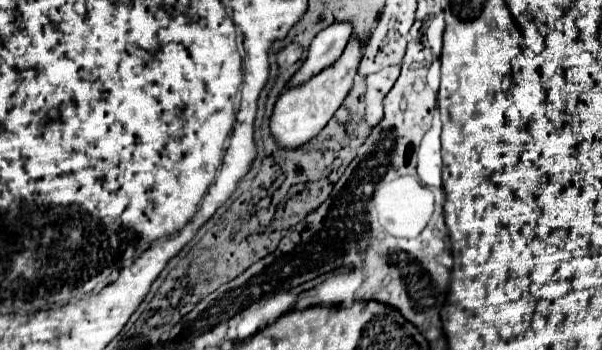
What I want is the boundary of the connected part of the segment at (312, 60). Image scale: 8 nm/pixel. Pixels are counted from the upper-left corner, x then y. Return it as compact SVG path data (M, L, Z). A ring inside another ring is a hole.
M335 22L335 24L327 26L325 30L321 30L315 36L315 40L311 42L309 56L307 56L305 64L293 76L293 80L289 82L289 86L303 84L309 78L313 78L315 74L319 74L323 68L327 68L329 64L333 64L341 56L341 52L345 50L351 34L353 34L351 22Z

